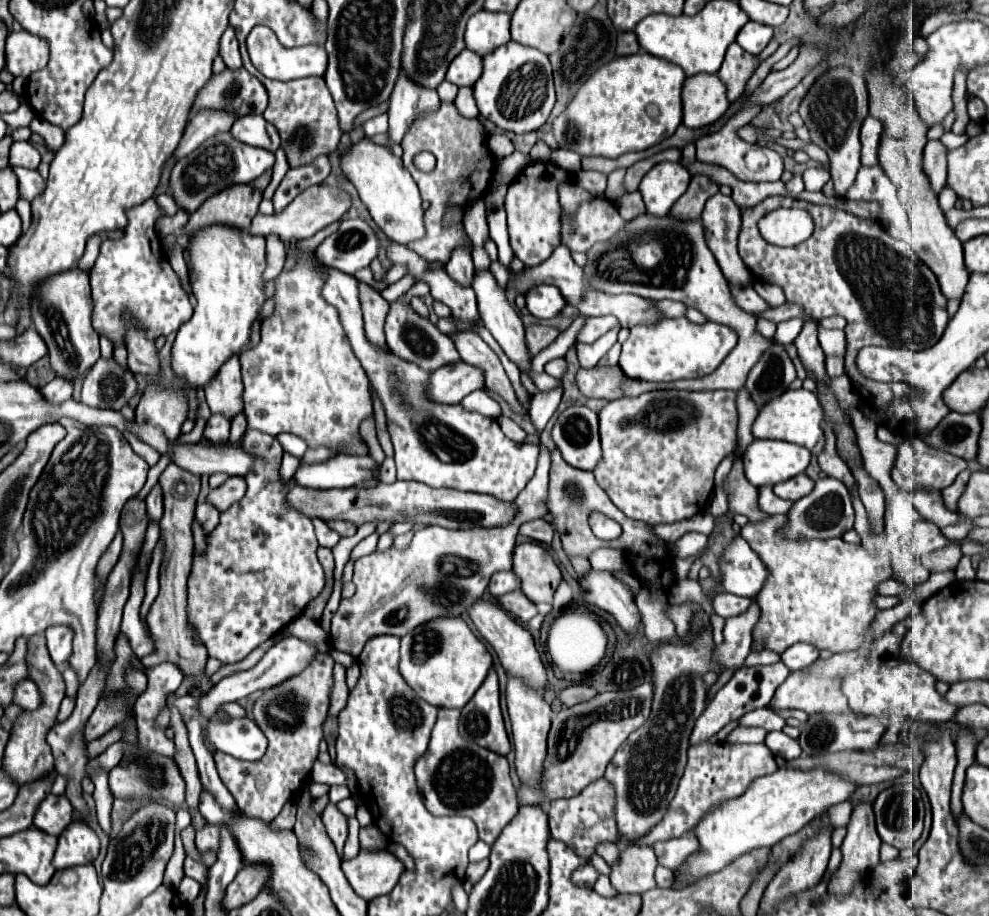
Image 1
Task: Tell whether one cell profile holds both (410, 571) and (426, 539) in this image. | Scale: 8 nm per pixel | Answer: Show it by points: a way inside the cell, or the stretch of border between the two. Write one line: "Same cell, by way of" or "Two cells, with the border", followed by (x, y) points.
Same cell, by way of (421, 555)

